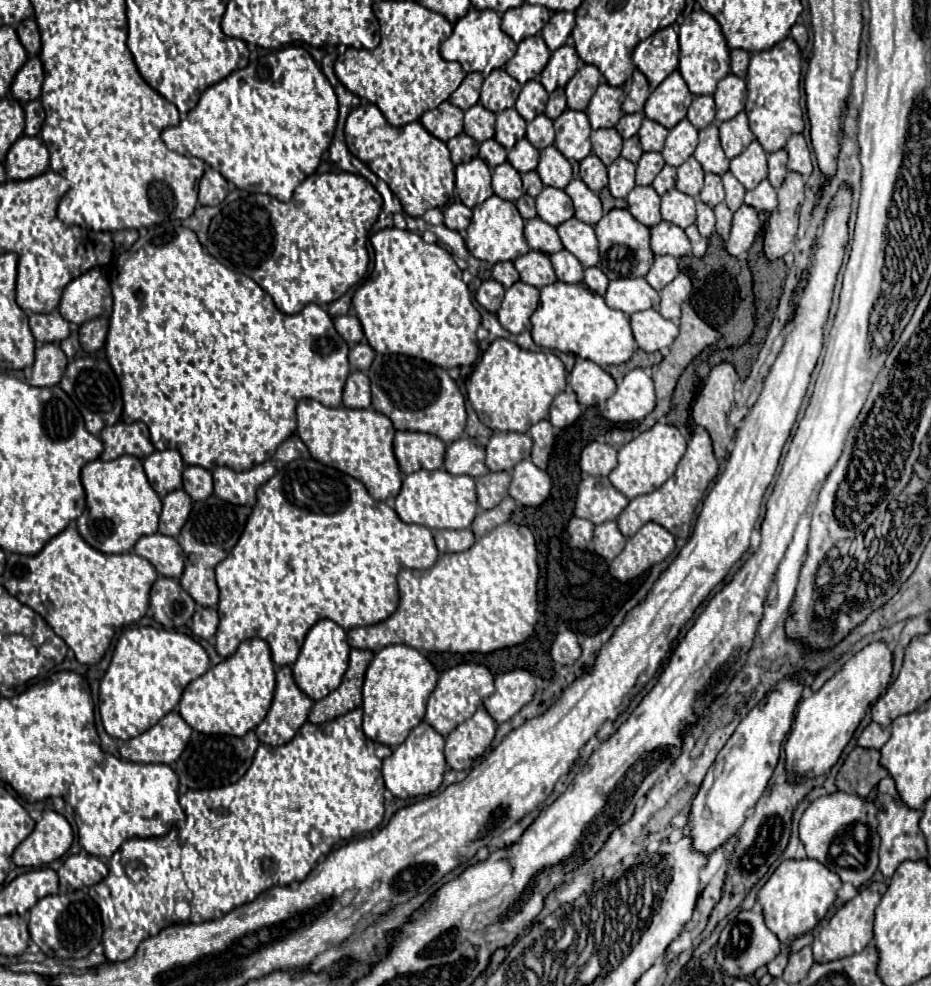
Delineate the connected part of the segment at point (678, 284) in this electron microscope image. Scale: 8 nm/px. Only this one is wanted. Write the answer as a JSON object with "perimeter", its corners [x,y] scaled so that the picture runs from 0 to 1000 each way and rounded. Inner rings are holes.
{"perimeter":[[[728,278],[720,288],[715,288],[709,294],[709,312],[707,312],[707,316],[713,323],[728,329],[730,327],[730,310],[737,304],[737,300],[741,298],[741,294],[743,294],[741,282],[737,278]]]}

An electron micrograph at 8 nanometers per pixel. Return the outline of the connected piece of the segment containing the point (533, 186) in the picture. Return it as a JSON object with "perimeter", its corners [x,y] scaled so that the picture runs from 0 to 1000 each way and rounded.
{"perimeter":[[[565,174],[565,176],[561,178],[561,183],[563,183],[563,193],[565,193],[571,201],[576,201],[576,199],[580,197],[580,193],[584,191],[584,187],[582,187],[582,183],[580,183],[580,178],[578,178],[576,174]]]}

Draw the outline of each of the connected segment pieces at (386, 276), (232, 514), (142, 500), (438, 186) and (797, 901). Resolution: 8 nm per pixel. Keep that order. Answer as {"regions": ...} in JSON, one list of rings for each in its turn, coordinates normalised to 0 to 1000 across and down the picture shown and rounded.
{"regions":[[[[412,231],[400,239],[402,274],[395,284],[380,296],[378,310],[389,327],[395,349],[406,359],[434,359],[460,365],[475,373],[505,371],[513,363],[511,335],[516,316],[507,310],[507,298],[496,284],[496,274],[490,270],[483,256],[470,247],[455,245],[449,237],[427,231]]],[[[226,503],[223,507],[208,509],[204,525],[191,544],[191,552],[195,554],[198,564],[200,564],[200,576],[193,586],[193,592],[215,615],[232,615],[234,613],[234,594],[232,594],[230,576],[253,554],[253,550],[262,538],[264,525],[266,525],[264,513],[245,511],[245,509],[236,507],[234,503]]],[[[129,462],[118,469],[101,467],[88,475],[88,491],[92,497],[92,517],[84,525],[86,544],[114,562],[140,560],[150,544],[170,538],[174,507],[161,493],[150,465]]],[[[389,105],[376,114],[369,134],[374,152],[419,189],[438,219],[455,219],[458,213],[477,211],[485,205],[488,166],[483,162],[483,154],[479,146],[458,134],[451,124],[436,126],[434,130],[421,130],[406,108]]],[[[872,870],[842,872],[814,905],[814,913],[821,921],[823,939],[836,949],[838,955],[853,953],[874,943],[879,935],[889,927],[889,921],[896,917],[902,901],[902,888],[889,882],[883,874]]]]}

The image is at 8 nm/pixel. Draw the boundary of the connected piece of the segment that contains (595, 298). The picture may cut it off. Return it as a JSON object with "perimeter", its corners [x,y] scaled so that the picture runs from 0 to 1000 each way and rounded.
{"perimeter":[[[595,286],[580,294],[580,308],[571,318],[571,343],[582,353],[614,357],[644,371],[670,369],[681,359],[683,347],[675,320],[651,310],[649,302],[625,288]]]}

